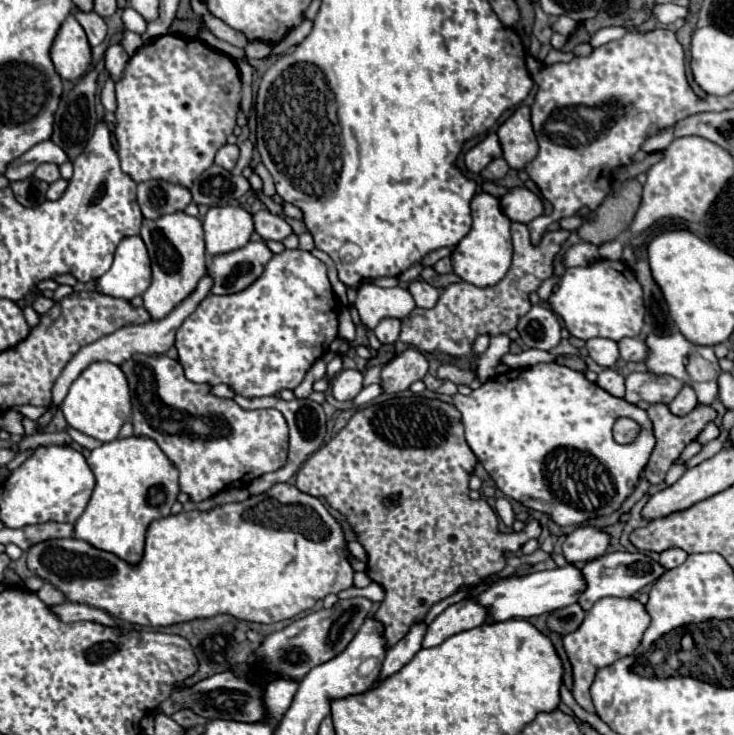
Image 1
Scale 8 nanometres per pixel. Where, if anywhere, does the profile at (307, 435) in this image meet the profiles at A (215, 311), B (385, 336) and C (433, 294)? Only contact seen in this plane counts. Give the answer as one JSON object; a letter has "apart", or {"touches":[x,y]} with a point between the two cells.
{"A":{"touches":[254,398]},"B":"apart","C":"apart"}

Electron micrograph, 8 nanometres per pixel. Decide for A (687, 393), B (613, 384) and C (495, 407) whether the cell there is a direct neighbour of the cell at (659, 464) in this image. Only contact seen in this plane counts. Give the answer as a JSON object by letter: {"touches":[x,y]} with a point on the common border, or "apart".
{"A":{"touches":[681,415]},"B":"apart","C":{"touches":[654,439]}}

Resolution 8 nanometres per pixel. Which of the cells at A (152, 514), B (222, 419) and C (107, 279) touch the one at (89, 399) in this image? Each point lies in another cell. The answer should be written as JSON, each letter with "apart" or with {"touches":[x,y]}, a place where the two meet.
{"A":{"touches":[111,441]},"B":{"touches":[129,390]},"C":"apart"}

